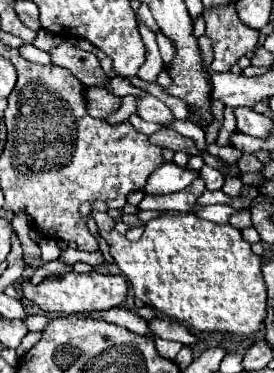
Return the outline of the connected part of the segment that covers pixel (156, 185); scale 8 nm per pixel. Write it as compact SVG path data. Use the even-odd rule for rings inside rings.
M166 162L160 164L148 178L146 186L144 186L144 194L152 194L152 196L160 196L160 194L172 194L172 192L180 192L184 190L194 178L198 176L198 172L190 172L186 168L176 166L174 162Z

